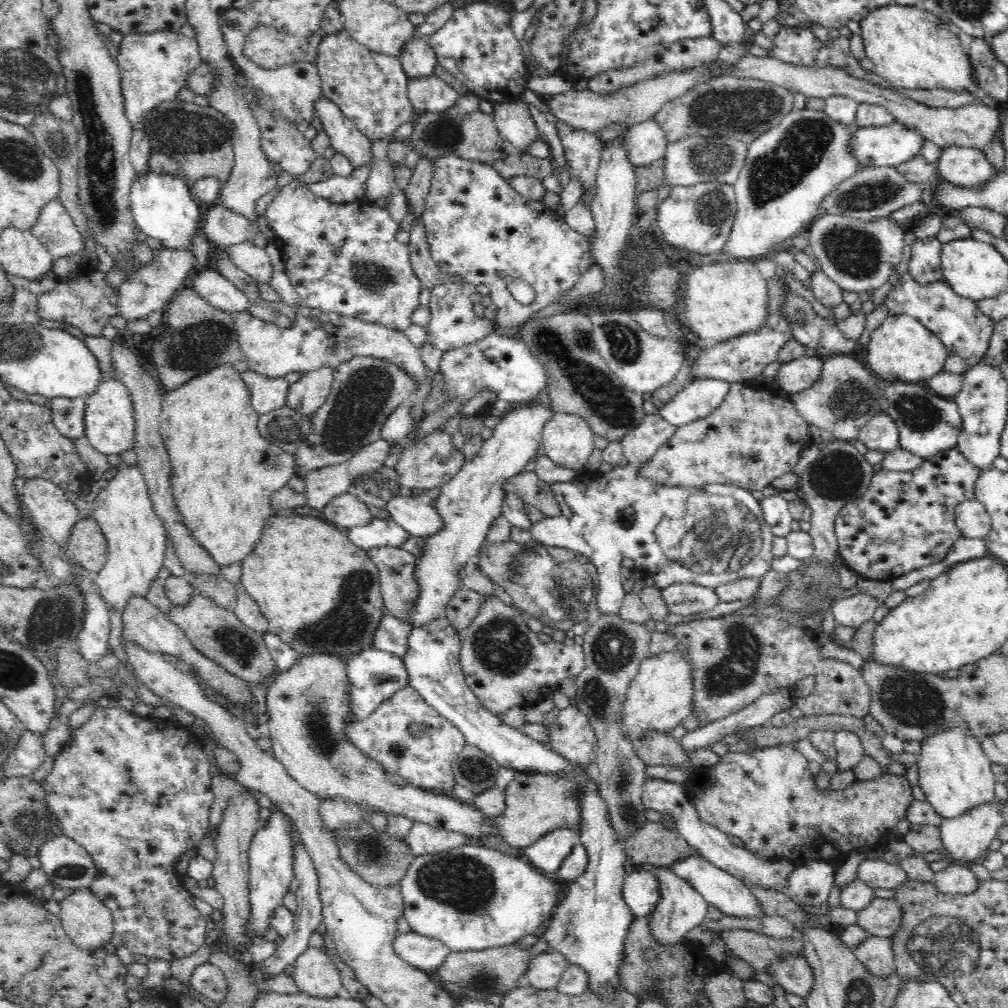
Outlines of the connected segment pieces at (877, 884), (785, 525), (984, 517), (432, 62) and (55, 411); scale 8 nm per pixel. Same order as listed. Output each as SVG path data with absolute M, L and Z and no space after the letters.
M884 858L880 860L864 860L858 868L858 878L870 886L872 890L896 890L898 886L902 886L902 882L910 880L906 876L906 872L900 868L900 864L888 864L884 862Z
M778 494L778 496L764 498L760 504L762 504L766 524L770 526L774 536L786 538L788 534L792 534L794 516L790 512L790 496L788 494Z
M968 500L956 508L956 528L962 538L980 538L984 540L992 532L992 522L986 508L978 500Z
M416 32L404 44L402 54L400 54L400 62L402 62L402 68L408 76L408 80L412 80L412 78L422 78L422 76L434 74L434 66L438 64L438 56L436 56L434 48L430 46L430 40L426 40L424 34Z
M52 398L52 422L56 430L64 438L80 438L84 436L84 414L86 414L86 400L84 398Z

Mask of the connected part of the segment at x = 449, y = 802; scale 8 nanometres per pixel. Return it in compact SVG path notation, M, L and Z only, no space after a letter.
M330 652L300 654L300 658L298 658L294 664L290 664L284 672L280 672L280 674L274 678L274 682L272 682L270 688L266 690L266 716L268 716L266 726L268 726L268 734L270 734L270 740L272 740L272 748L274 748L274 750L272 750L272 756L286 766L288 774L290 774L300 786L304 786L308 792L320 796L322 800L338 798L338 800L342 800L342 802L346 802L346 804L356 804L358 808L362 808L362 810L366 810L366 812L388 812L390 816L406 816L408 820L424 822L424 824L430 824L430 826L434 826L434 828L442 828L442 830L448 830L448 832L460 832L460 834L464 834L464 836L480 836L482 832L484 832L484 834L494 834L494 836L498 836L496 824L494 824L490 818L484 820L484 814L480 814L472 804L464 806L464 804L462 804L458 798L454 798L454 796L448 796L448 794L442 794L442 792L420 790L418 786L412 786L406 778L402 778L402 776L398 776L398 774L392 774L392 772L386 772L380 762L376 762L374 758L366 756L362 750L358 750L358 746L354 746L354 742L348 738L348 724L350 724L348 718L350 718L350 712L352 712L352 700L350 700L352 686L350 686L350 676L348 676L348 662L350 662L350 656L340 656L340 654L330 654Z

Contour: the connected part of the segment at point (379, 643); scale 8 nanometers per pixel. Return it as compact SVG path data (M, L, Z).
M384 606L382 608L382 618L380 618L380 622L378 622L376 630L374 630L374 636L372 636L374 650L388 650L388 652L398 654L400 658L404 658L406 656L406 648L408 648L410 630L412 628L408 624L398 620Z

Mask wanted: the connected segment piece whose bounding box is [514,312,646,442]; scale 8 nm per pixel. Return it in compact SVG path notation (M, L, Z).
M564 312L542 318L534 314L514 330L514 338L526 344L532 362L548 370L548 402L556 414L576 414L588 422L596 436L622 442L646 418L644 394L624 388L624 382L596 350L592 330L592 320L586 314Z

